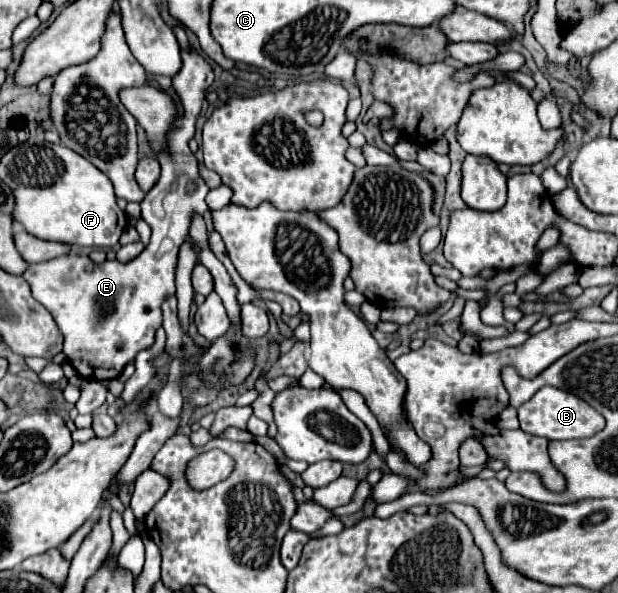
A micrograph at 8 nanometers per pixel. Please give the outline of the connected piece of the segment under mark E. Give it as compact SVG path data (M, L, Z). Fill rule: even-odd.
M182 52L182 60L182 70L172 78L172 88L180 98L182 114L168 132L164 150L158 154L162 174L146 194L146 200L140 204L142 220L152 228L150 244L128 264L120 264L118 260L92 264L88 256L66 254L46 262L30 264L24 272L24 280L30 284L32 298L48 308L48 312L58 322L64 336L62 354L66 354L68 362L80 378L114 380L140 350L154 344L154 332L162 324L162 300L172 296L176 290L174 274L178 264L178 250L188 236L192 216L204 214L208 210L204 198L210 188L200 176L198 160L190 152L188 142L196 134L196 118L202 110L202 102L214 80L214 74L198 52ZM86 368L90 368L92 374L86 374Z

